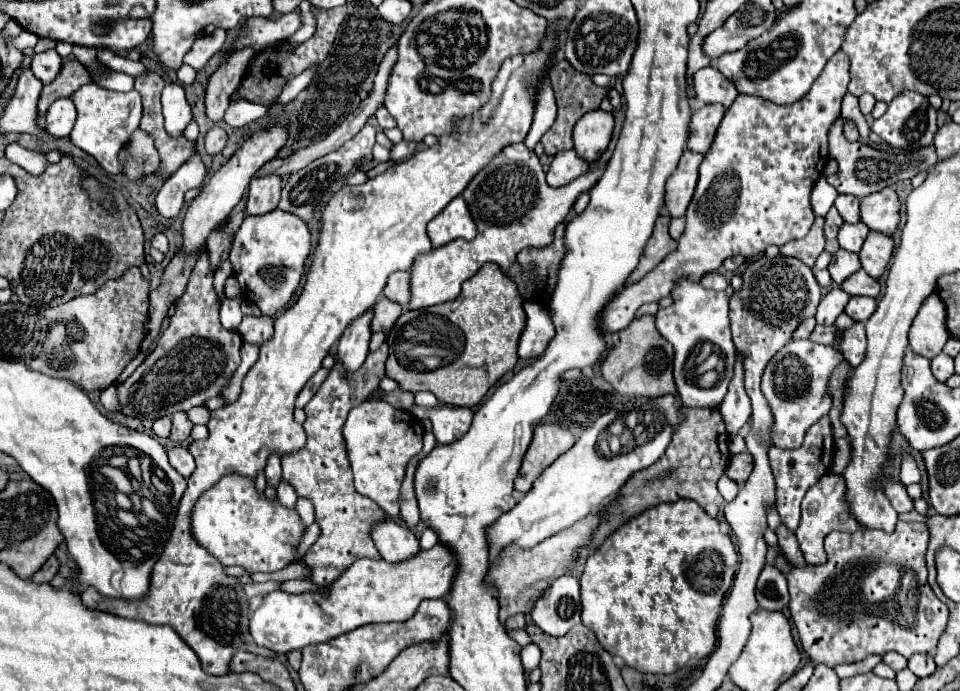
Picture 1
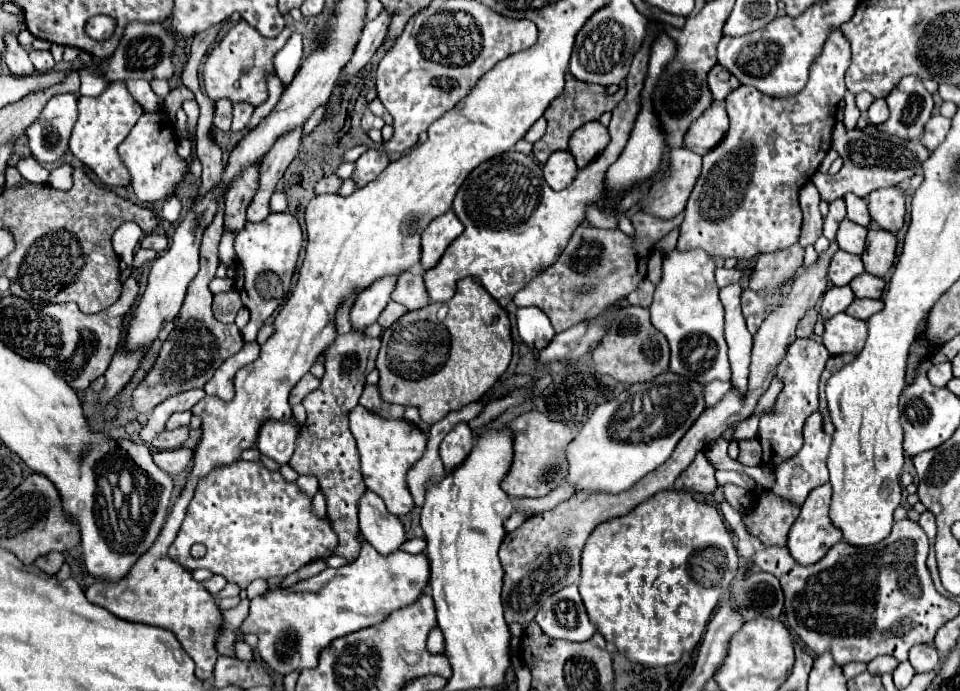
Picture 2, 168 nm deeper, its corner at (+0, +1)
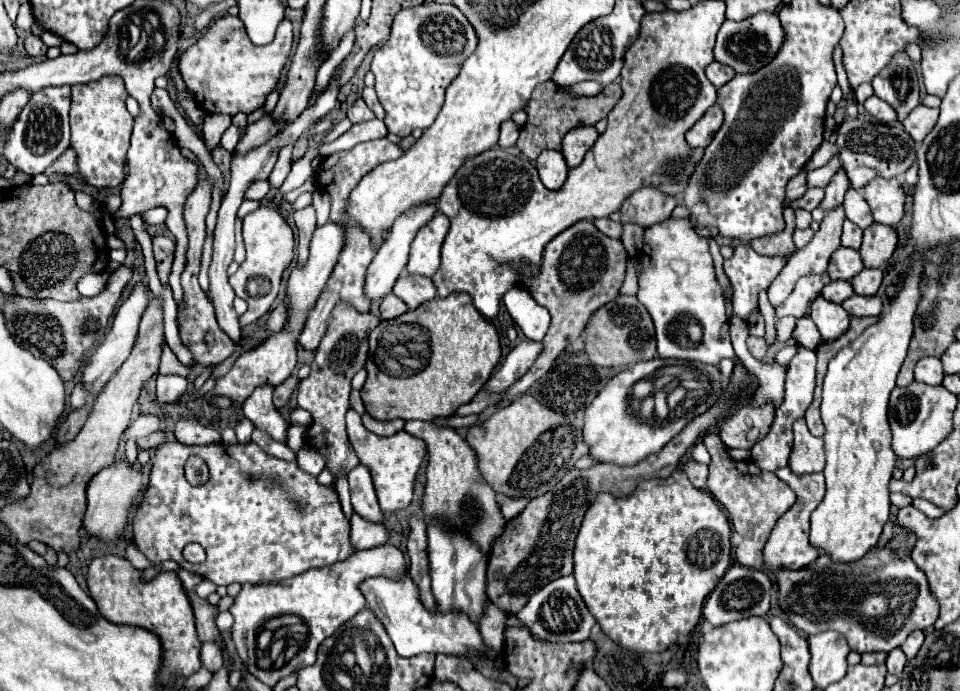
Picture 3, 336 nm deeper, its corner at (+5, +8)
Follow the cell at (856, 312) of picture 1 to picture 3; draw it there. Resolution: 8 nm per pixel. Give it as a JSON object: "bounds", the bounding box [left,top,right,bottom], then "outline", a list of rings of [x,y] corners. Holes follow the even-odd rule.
{"bounds":[841,296,883,316],"outline":[[[851,296],[841,304],[851,316],[879,316],[883,300],[879,296]]]}

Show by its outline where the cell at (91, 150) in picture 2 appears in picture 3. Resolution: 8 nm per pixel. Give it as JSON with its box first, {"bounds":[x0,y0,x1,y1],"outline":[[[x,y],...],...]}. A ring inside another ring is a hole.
{"bounds":[71,76,133,190],"outline":[[[103,76],[99,80],[73,86],[71,148],[77,152],[77,164],[83,178],[99,190],[123,184],[123,160],[133,132],[133,116],[125,108],[127,96],[129,94],[119,76]]]}

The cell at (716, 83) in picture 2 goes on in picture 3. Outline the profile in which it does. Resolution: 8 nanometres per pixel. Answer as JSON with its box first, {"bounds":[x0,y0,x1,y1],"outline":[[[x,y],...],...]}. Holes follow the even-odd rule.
{"bounds":[707,62,735,88],"outline":[[[713,62],[707,66],[707,78],[715,88],[721,88],[735,76],[735,70],[731,66],[723,66],[719,62]]]}

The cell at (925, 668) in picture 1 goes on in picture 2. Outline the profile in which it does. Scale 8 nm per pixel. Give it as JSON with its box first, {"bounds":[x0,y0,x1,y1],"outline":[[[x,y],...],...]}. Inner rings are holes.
{"bounds":[910,645,940,673],"outline":[[[916,645],[910,649],[910,665],[916,673],[926,673],[940,665],[940,657],[932,645]]]}

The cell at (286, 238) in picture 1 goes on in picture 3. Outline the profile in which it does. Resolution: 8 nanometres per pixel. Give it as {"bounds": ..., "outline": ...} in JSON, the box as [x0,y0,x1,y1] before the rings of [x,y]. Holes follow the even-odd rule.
{"bounds":[229,206,295,326],"outline":[[[263,206],[243,218],[243,242],[245,242],[247,258],[239,266],[239,270],[233,276],[229,276],[229,284],[233,286],[235,294],[249,304],[247,314],[239,318],[241,326],[247,326],[251,322],[257,322],[261,316],[265,316],[271,304],[275,302],[281,286],[281,276],[293,260],[295,238],[287,222],[281,218],[281,214],[277,214],[273,208]]]}

